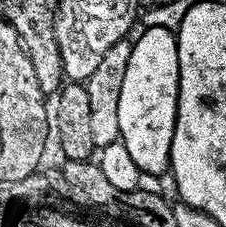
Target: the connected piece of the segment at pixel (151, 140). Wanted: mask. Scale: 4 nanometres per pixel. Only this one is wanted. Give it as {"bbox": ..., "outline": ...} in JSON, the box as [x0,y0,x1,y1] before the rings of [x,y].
{"bbox":[118,27,180,175],"outline":[[[144,27],[140,36],[135,36],[132,44],[132,52],[130,53],[130,61],[126,61],[126,77],[122,80],[122,93],[118,93],[118,129],[120,130],[119,142],[126,145],[130,157],[134,161],[134,165],[138,165],[138,169],[145,175],[160,175],[169,170],[172,162],[172,142],[174,141],[174,129],[176,128],[176,106],[178,105],[178,97],[180,96],[180,66],[178,65],[178,45],[176,44],[176,36],[170,28],[150,28]]]}

